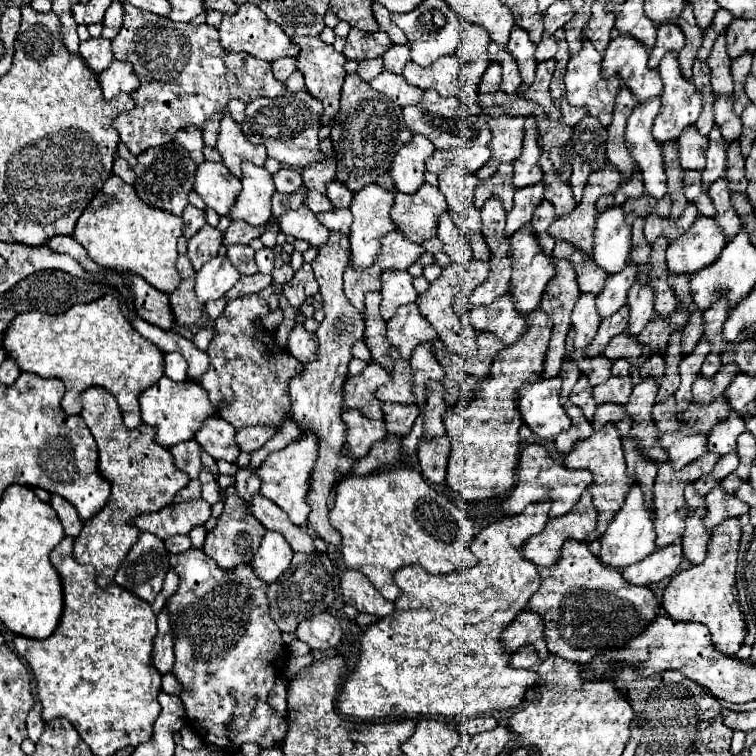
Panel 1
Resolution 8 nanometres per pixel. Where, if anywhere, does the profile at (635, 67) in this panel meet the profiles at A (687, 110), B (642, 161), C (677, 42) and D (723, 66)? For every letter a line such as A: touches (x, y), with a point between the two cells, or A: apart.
A: touches (661, 80)
B: touches (648, 100)
C: touches (648, 61)
D: apart

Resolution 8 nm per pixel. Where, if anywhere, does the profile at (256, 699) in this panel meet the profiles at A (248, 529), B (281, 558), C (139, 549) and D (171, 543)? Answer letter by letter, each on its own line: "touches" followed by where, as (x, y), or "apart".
A: touches (218, 564)
B: touches (256, 576)
C: touches (168, 561)
D: touches (181, 552)

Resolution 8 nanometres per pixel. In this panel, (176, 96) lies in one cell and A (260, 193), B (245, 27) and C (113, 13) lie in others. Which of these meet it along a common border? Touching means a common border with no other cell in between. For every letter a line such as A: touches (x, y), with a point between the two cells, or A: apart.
A: apart
B: touches (239, 51)
C: touches (121, 22)

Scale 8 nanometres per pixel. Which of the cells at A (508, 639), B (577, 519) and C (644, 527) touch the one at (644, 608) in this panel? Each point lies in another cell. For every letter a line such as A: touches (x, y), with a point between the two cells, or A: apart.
A: touches (538, 617)
B: touches (559, 552)
C: touches (607, 565)

